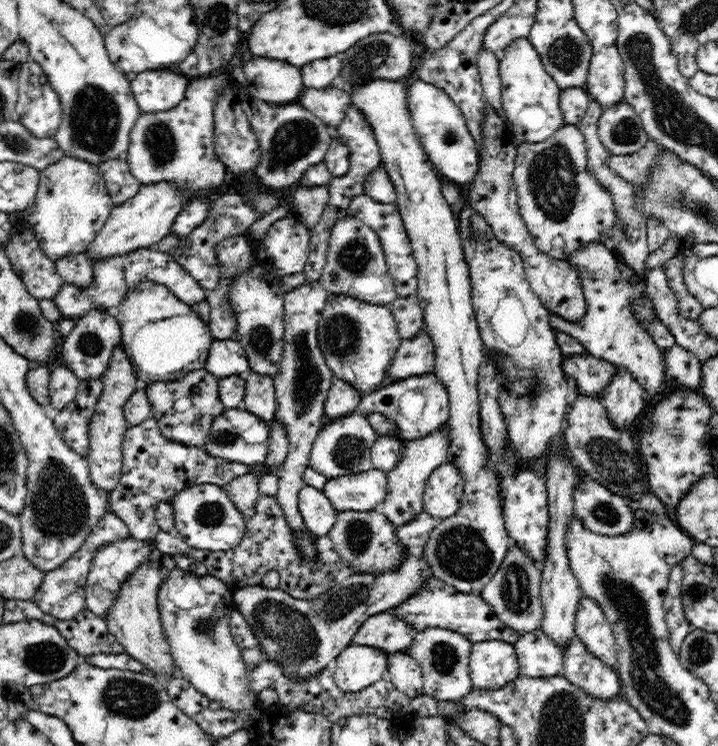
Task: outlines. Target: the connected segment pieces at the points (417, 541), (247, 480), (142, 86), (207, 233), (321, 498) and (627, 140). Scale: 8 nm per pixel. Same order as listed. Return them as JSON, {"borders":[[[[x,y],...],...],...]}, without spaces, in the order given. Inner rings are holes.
{"borders":[[[[420,511],[411,521],[395,527],[395,535],[399,544],[409,548],[410,553],[419,555],[425,549],[432,530],[433,516]]],[[[250,472],[234,477],[223,488],[246,520],[255,513],[256,503],[262,495],[257,476]]],[[[166,68],[135,74],[129,81],[141,112],[155,113],[182,101],[191,79]]],[[[242,194],[218,195],[211,204],[211,210],[206,220],[201,222],[196,230],[192,230],[186,237],[182,237],[179,246],[171,255],[206,292],[215,294],[216,288],[220,284],[220,261],[216,259],[218,244],[225,239],[245,235],[249,226],[260,217],[258,213],[254,213]]],[[[305,484],[299,490],[298,508],[311,534],[319,538],[330,534],[338,512],[322,490]]],[[[624,100],[603,109],[597,129],[600,141],[611,155],[635,153],[650,139],[640,115]]]]}

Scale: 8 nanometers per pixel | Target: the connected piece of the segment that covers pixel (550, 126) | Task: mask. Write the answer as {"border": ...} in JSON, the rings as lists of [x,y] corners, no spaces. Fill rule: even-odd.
{"border":[[[518,38],[504,48],[499,56],[499,71],[502,85],[502,110],[508,119],[514,145],[544,142],[560,126],[564,126],[564,117],[559,105],[560,93],[563,90],[547,73],[539,54],[527,38]]]}

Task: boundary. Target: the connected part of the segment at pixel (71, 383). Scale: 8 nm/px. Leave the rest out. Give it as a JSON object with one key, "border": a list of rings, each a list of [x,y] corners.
{"border":[[[66,365],[55,368],[49,382],[50,405],[60,410],[70,404],[78,394],[80,381]]]}

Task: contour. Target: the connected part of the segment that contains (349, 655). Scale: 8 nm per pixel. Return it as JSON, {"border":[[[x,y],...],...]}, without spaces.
{"border":[[[351,643],[333,664],[336,685],[343,692],[359,692],[385,678],[388,664],[388,652]]]}

